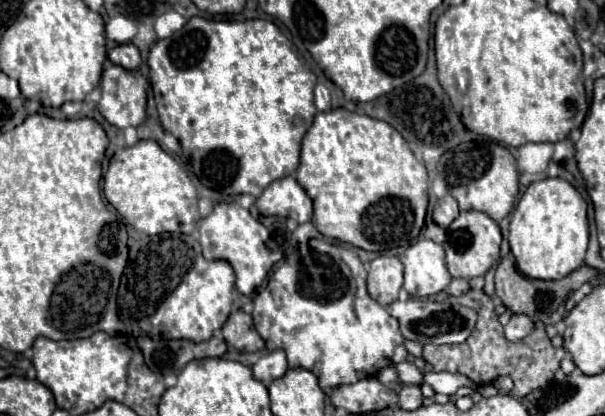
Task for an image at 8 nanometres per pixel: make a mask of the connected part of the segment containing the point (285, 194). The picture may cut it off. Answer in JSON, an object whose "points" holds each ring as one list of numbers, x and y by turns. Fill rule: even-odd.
{"points":[[293,175,273,181,261,197,257,197,257,209,261,215,281,215,295,219,297,223,311,221,313,209,311,199,307,197,305,189,297,183]]}

